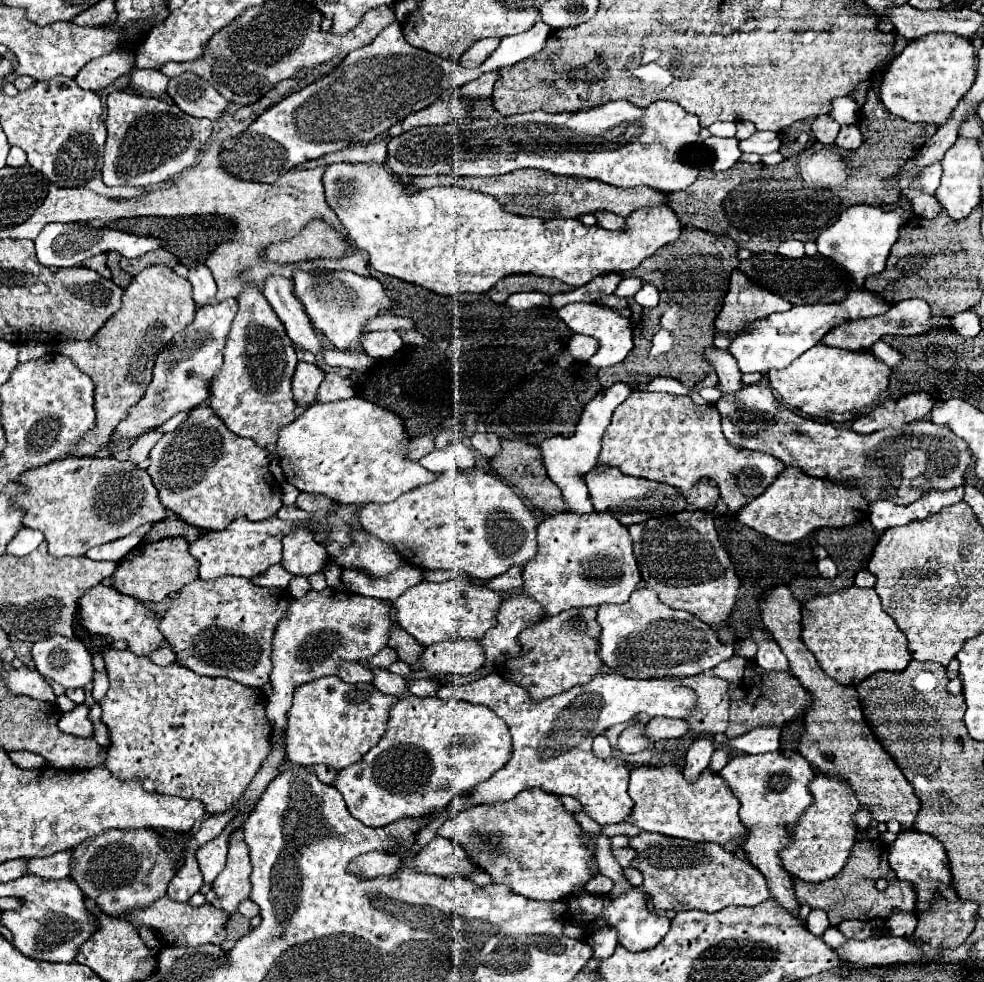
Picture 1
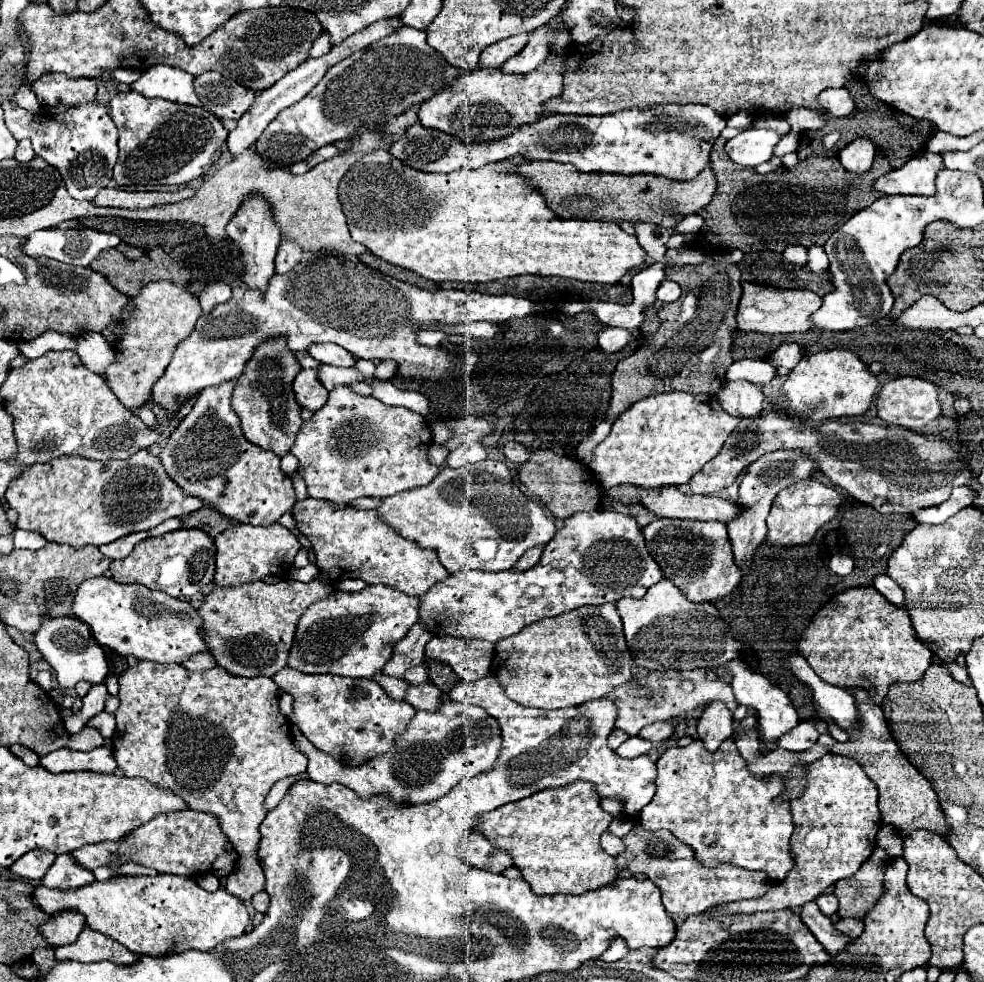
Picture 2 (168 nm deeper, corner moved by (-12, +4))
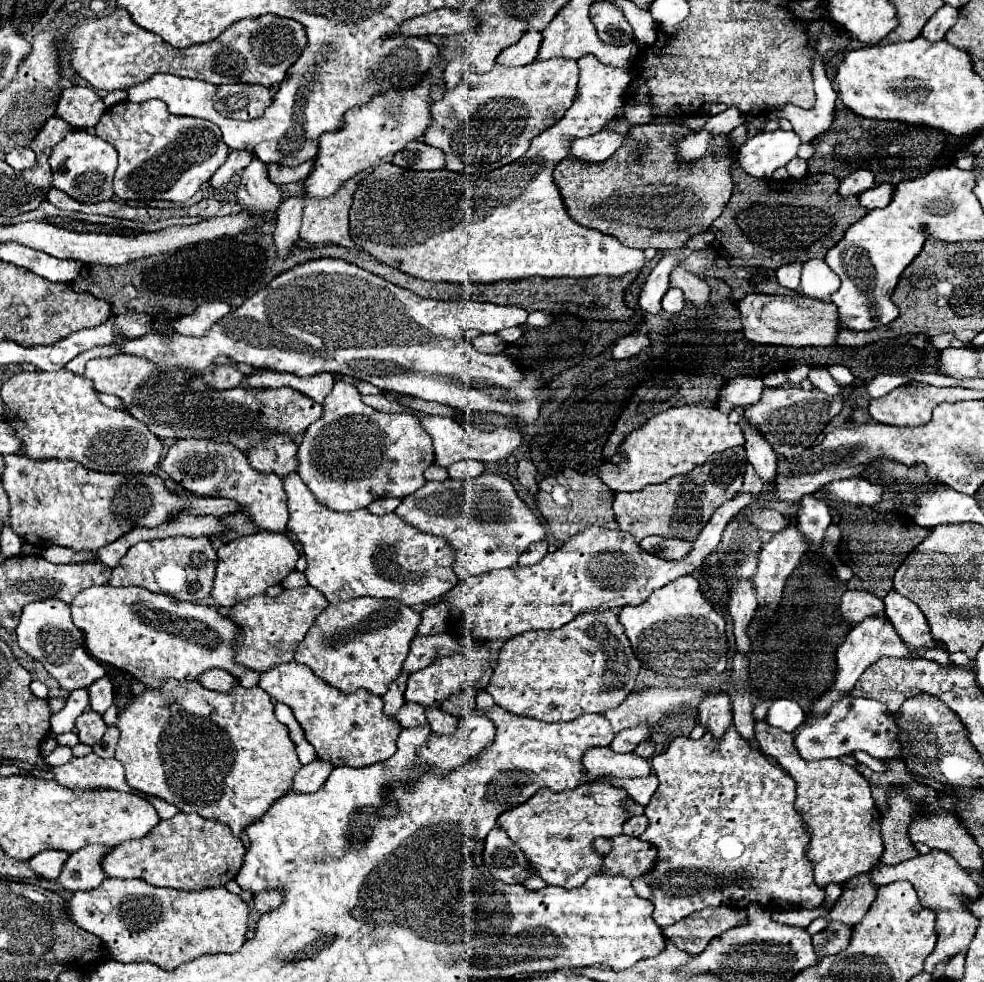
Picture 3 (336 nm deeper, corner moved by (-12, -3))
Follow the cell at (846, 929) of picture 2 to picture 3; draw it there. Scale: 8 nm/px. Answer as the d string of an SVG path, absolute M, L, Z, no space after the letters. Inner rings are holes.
M832 920L828 928L812 936L812 944L818 956L828 956L828 954L838 954L846 950L846 946L850 944L850 938L852 938L852 928Z

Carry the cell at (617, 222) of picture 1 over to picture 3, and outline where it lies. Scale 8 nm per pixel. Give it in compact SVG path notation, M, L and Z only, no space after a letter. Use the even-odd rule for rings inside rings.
M676 266L676 268L670 272L670 286L680 288L680 290L684 292L686 300L692 302L694 306L698 306L698 308L708 308L710 288L708 288L708 284L706 284L702 278L698 278L698 276L686 272L684 268Z

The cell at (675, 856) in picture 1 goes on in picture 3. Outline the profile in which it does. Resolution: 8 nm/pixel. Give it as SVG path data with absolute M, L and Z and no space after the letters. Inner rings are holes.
M614 836L612 852L604 856L604 874L626 876L630 880L650 872L658 860L658 850L654 844L648 844L632 836Z

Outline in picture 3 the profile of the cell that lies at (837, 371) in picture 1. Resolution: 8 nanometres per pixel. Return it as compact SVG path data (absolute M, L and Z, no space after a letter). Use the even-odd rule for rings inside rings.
M786 386L786 388L766 388L762 392L762 398L758 404L752 404L746 408L746 420L752 422L766 440L772 444L774 452L778 456L794 456L800 454L804 448L812 446L818 438L818 434L824 430L824 426L840 414L844 406L844 394L828 396L818 388L802 390L800 386Z

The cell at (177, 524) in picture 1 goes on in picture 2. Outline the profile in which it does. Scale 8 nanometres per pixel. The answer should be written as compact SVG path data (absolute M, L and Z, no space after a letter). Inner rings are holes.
M204 507L204 509L200 509L200 511L196 511L196 513L188 515L188 517L184 517L184 525L182 527L186 527L186 529L192 529L192 527L194 529L202 529L202 531L210 533L210 537L214 539L218 533L226 531L232 523L234 523L232 519L224 517L216 509Z

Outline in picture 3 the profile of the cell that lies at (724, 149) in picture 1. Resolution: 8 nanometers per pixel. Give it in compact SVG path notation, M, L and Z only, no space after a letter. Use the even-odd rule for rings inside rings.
M758 132L738 148L738 162L744 172L756 178L770 178L780 166L796 158L800 138L794 132Z

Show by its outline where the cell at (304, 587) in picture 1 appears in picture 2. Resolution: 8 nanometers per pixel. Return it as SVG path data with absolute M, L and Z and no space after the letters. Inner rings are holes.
M312 563L306 565L306 567L302 567L302 569L292 569L290 571L290 577L296 579L296 581L302 581L302 583L308 583L308 581L316 579L316 575L318 575L318 569Z

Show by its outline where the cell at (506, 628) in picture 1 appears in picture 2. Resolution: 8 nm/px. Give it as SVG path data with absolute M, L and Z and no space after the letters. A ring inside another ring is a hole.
M536 545L534 549L528 549L528 551L526 551L526 553L520 557L520 561L516 563L516 569L518 569L518 571L532 569L532 567L538 563L538 559L540 559L542 549L544 549L544 547L540 547L540 545Z

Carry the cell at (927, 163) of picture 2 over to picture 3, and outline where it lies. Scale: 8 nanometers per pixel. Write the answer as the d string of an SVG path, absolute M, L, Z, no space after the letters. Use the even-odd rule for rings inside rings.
M878 184L878 186L870 188L868 192L860 194L860 204L866 206L868 210L884 208L890 204L892 196L894 196L894 184Z

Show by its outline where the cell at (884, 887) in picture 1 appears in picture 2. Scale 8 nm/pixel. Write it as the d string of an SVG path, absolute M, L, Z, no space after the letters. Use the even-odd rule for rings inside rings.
M876 847L872 857L868 857L868 861L864 861L864 865L852 877L834 885L832 893L840 901L840 917L862 919L868 913L868 909L872 909L872 903L876 903L884 893L882 881L888 863L890 857L884 853L884 849Z

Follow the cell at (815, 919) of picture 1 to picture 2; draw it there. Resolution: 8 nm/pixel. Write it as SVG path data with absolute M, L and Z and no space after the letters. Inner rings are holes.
M824 893L824 895L820 895L820 897L816 897L816 905L820 907L820 911L824 913L824 915L832 915L832 913L836 913L836 909L838 909L838 899L834 897L834 893Z

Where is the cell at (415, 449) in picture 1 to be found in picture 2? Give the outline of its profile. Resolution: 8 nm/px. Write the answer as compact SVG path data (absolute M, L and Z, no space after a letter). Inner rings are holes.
M432 445L430 447L430 451L428 451L428 461L432 463L432 465L436 465L436 467L442 467L444 465L444 461L446 461L446 457L448 457L448 449L444 449L442 445Z

